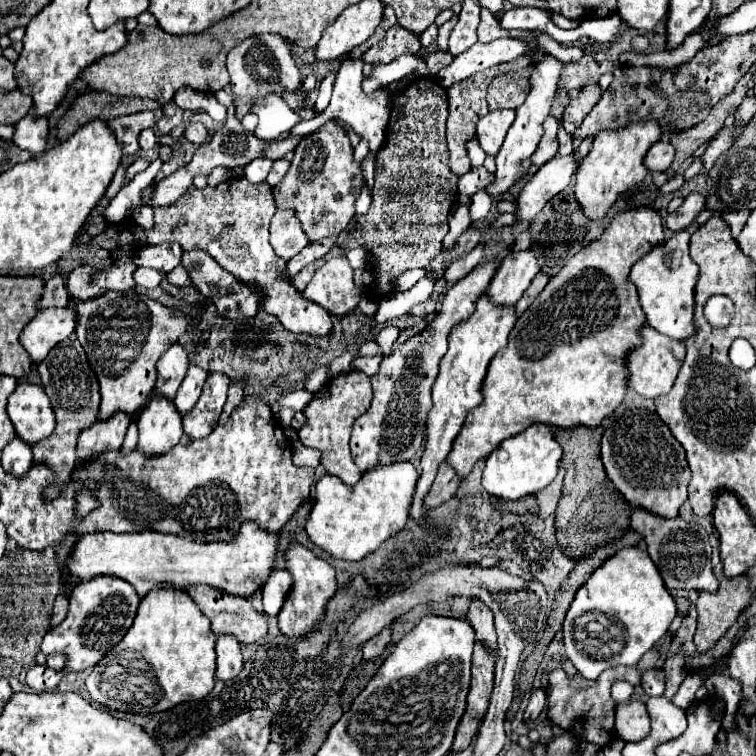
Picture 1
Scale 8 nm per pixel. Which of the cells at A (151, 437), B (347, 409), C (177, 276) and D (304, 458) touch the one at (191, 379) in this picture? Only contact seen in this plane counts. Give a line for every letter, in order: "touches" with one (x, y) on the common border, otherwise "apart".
A: touches (175, 408)
B: apart
C: apart
D: apart

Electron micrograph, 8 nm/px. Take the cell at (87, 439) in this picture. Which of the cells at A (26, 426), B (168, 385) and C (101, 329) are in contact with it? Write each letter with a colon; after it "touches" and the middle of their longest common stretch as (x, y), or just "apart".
A: apart
B: apart
C: touches (116, 413)

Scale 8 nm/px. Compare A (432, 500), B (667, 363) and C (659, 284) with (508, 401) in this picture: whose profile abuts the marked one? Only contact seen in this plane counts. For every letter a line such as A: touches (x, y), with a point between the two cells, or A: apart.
A: touches (453, 469)
B: touches (629, 353)
C: touches (635, 284)

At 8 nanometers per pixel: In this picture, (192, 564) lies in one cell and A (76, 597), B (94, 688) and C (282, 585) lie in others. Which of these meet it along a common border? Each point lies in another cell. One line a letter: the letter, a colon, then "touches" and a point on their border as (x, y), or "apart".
A: touches (115, 577)
B: touches (164, 586)
C: touches (266, 580)

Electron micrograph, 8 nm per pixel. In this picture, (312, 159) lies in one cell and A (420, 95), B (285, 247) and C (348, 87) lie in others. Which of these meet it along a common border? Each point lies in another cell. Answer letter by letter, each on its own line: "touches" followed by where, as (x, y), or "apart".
A: touches (346, 225)
B: touches (298, 220)
C: touches (336, 120)

